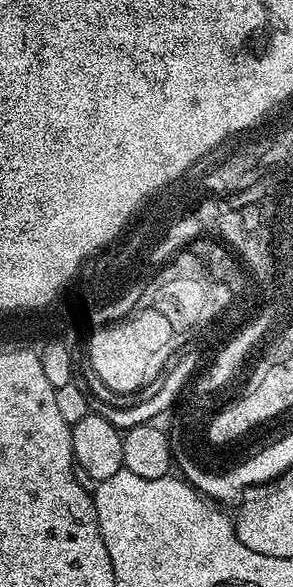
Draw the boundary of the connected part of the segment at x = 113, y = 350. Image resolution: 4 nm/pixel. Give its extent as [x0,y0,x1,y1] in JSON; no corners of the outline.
[86,313,170,393]

